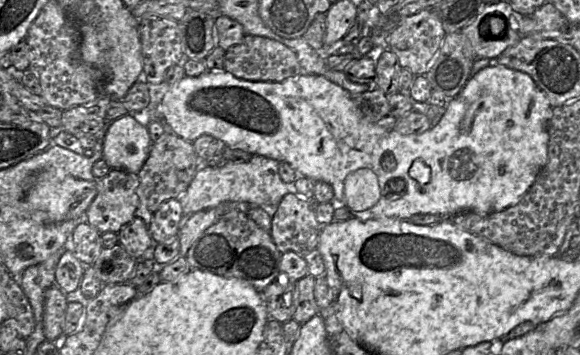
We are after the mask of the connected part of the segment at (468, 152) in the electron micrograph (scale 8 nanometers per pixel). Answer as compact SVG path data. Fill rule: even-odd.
M495 63L471 76L457 96L453 97L448 103L446 99L445 105L447 106L446 111L437 125L430 127L430 129L421 134L403 135L395 129L386 130L365 120L358 111L353 101L352 94L324 76L302 73L287 78L282 82L253 82L237 78L223 69L206 70L203 74L196 77L185 75L181 80L167 89L159 104L159 113L165 118L173 132L183 140L192 143L201 135L208 134L218 139L218 153L221 153L225 146L237 148L249 152L252 155L261 155L278 162L287 162L299 176L309 178L313 181L329 183L334 191L333 203L347 208L347 201L344 196L346 177L359 169L372 170L378 178L381 190L379 201L368 210L357 211L348 208L353 217L362 221L385 217L408 220L415 214L435 214L441 217L453 217L462 212L490 214L503 211L516 205L533 185L539 172L548 161L548 126L553 115L553 107L545 93L527 73Z

